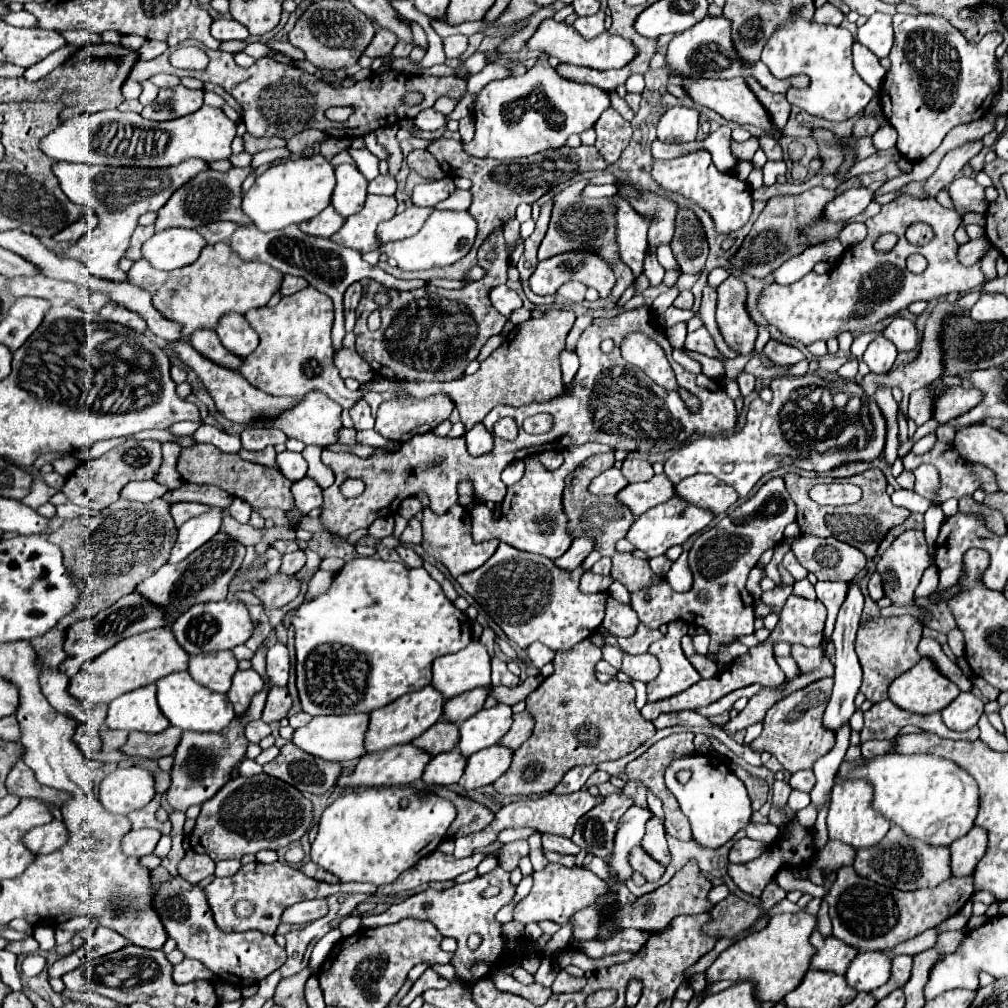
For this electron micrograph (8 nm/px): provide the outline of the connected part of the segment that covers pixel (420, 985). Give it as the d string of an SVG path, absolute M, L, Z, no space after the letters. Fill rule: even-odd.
M428 967L424 973L422 973L422 977L412 985L412 989L408 991L408 995L400 1001L400 1005L410 1005L418 995L422 995L426 989L430 989L430 987L434 987L434 989L444 989L446 985L450 985L450 981L448 979L444 979L444 977L440 977L432 967Z

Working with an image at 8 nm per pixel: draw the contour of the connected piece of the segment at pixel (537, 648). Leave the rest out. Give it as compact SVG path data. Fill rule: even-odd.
M532 643L530 647L526 647L526 655L528 655L532 667L536 667L536 669L542 669L548 661L554 659L554 651L550 651L542 643Z

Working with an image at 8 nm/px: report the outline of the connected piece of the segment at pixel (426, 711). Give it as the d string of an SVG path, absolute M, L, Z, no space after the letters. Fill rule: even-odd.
M428 685L420 691L406 693L406 695L398 697L394 703L390 703L382 709L376 709L370 715L370 725L368 725L366 739L364 739L366 753L376 753L376 751L390 749L394 745L406 745L406 743L414 741L416 737L420 737L426 729L430 729L440 719L442 705L444 705L444 697L432 685Z

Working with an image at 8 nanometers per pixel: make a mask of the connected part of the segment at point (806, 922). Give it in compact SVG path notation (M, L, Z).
M798 911L794 915L782 913L774 915L762 931L750 933L748 937L736 941L726 951L718 955L718 959L706 969L706 983L718 981L750 981L754 985L754 997L758 1001L778 1003L802 981L804 973L810 969L810 957L814 955L814 947L810 945L810 935L816 927L816 919L806 913Z

